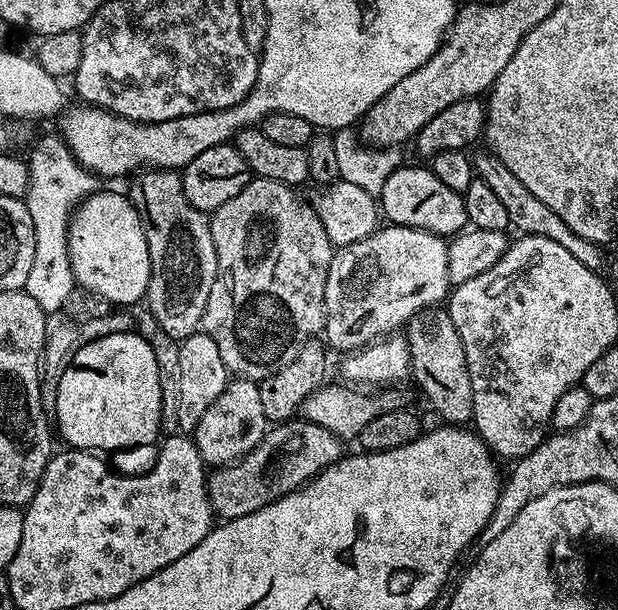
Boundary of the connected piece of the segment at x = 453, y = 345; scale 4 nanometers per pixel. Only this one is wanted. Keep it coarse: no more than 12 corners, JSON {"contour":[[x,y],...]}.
{"contour":[[443,307],[406,325],[411,379],[441,421],[464,426],[474,386]]}

